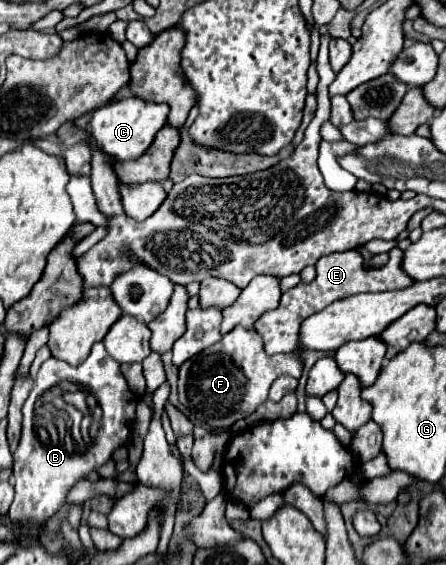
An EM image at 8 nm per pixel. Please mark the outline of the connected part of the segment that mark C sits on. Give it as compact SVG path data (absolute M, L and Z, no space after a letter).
M128 96L94 110L90 118L90 134L104 154L110 154L116 160L136 160L148 150L156 132L166 124L168 110L168 104L156 104L138 96Z

